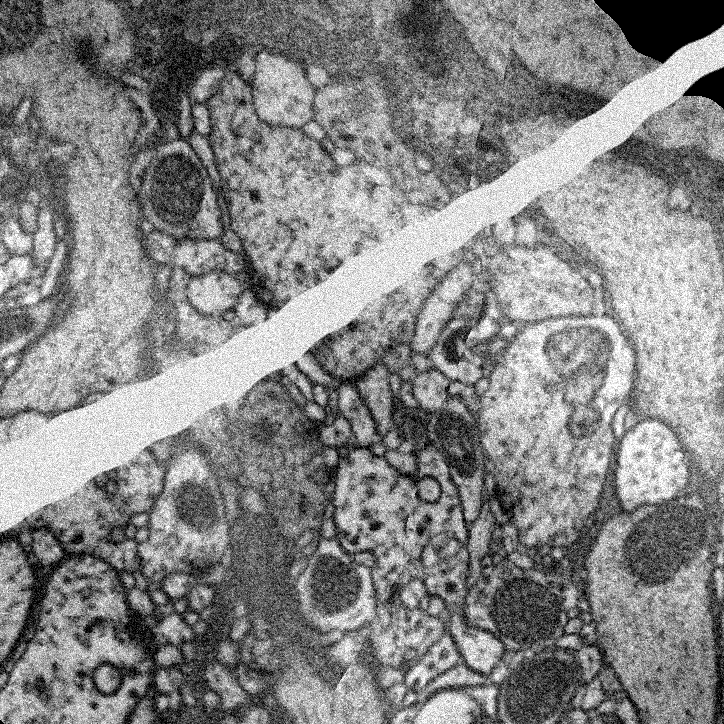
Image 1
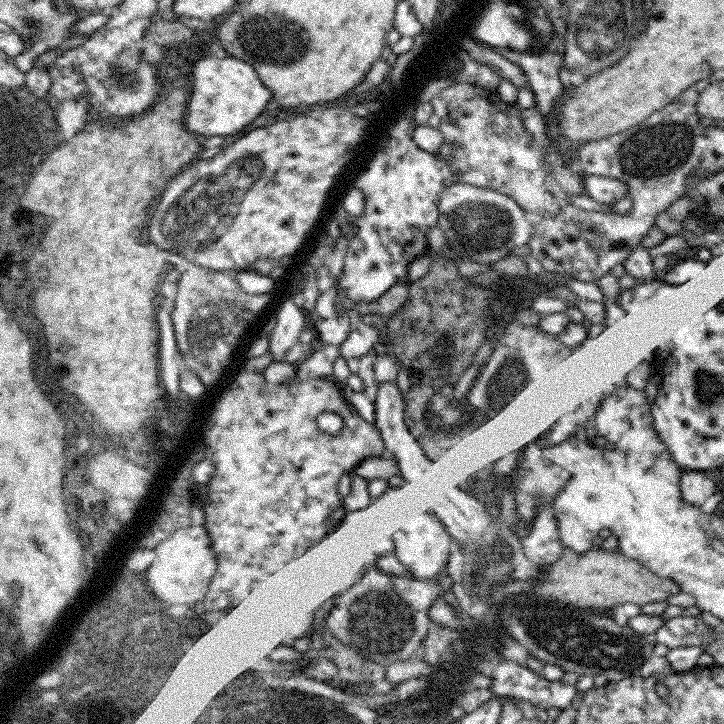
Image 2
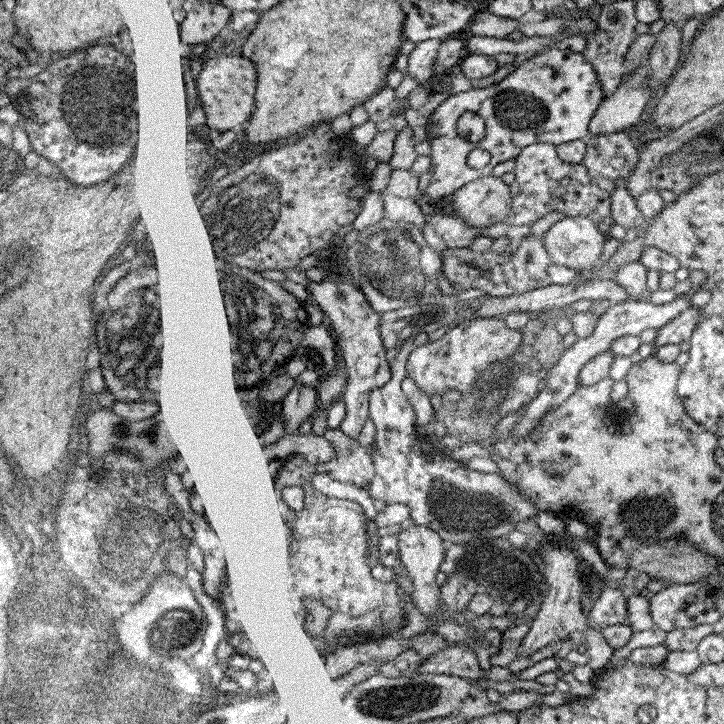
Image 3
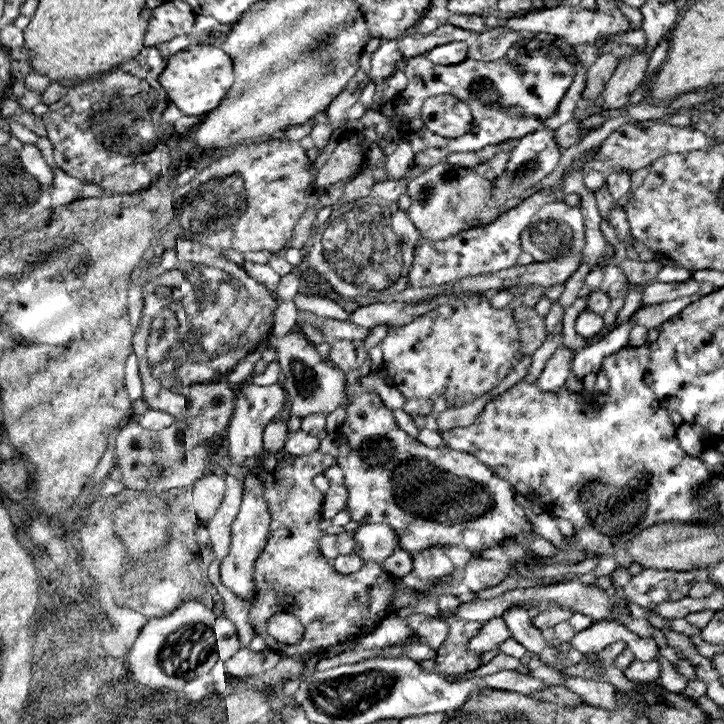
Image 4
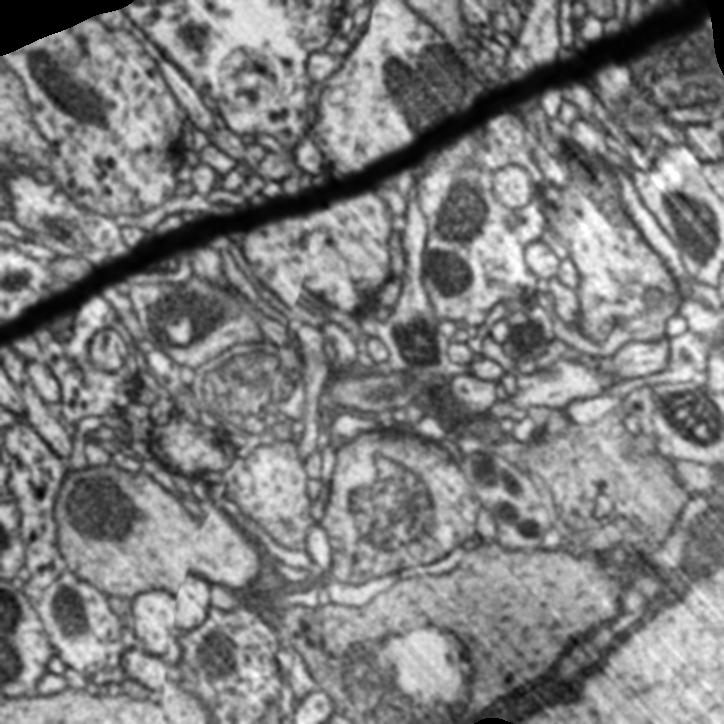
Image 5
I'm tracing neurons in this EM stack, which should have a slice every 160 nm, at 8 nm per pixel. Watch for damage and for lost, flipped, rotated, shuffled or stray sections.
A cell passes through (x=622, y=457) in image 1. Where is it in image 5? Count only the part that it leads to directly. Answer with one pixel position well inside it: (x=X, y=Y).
(x=167, y=622)

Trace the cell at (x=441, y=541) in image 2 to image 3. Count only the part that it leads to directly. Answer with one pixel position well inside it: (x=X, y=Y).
(x=421, y=548)

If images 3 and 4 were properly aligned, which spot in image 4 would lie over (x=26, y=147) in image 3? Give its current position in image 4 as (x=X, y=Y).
(x=57, y=157)

